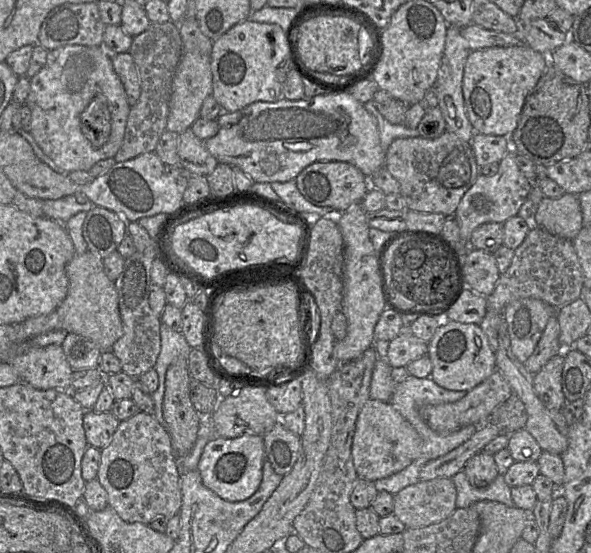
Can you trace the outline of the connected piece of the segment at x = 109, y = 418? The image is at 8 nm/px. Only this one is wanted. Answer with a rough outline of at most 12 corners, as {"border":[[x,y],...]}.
{"border":[[85,410],[89,446],[107,447],[120,423],[111,411]]}

